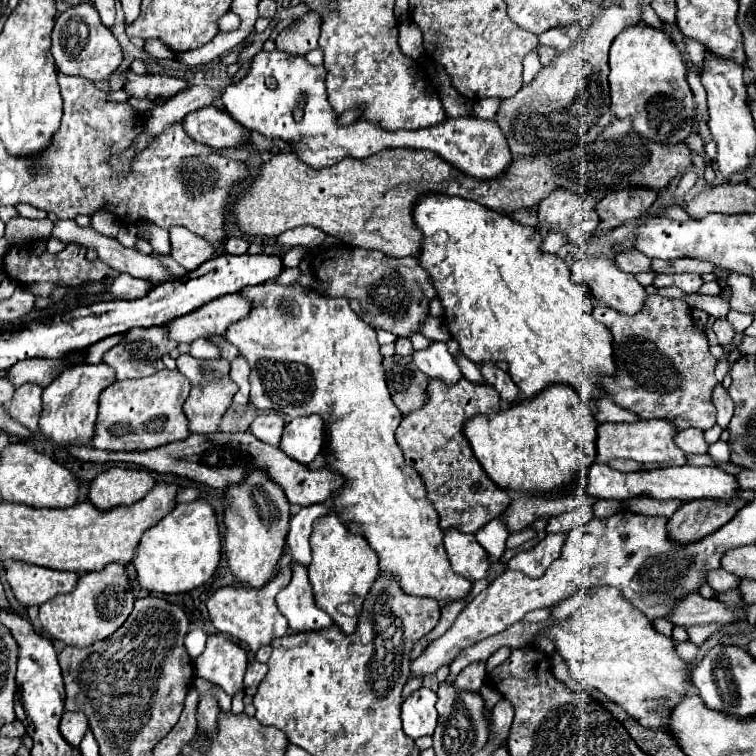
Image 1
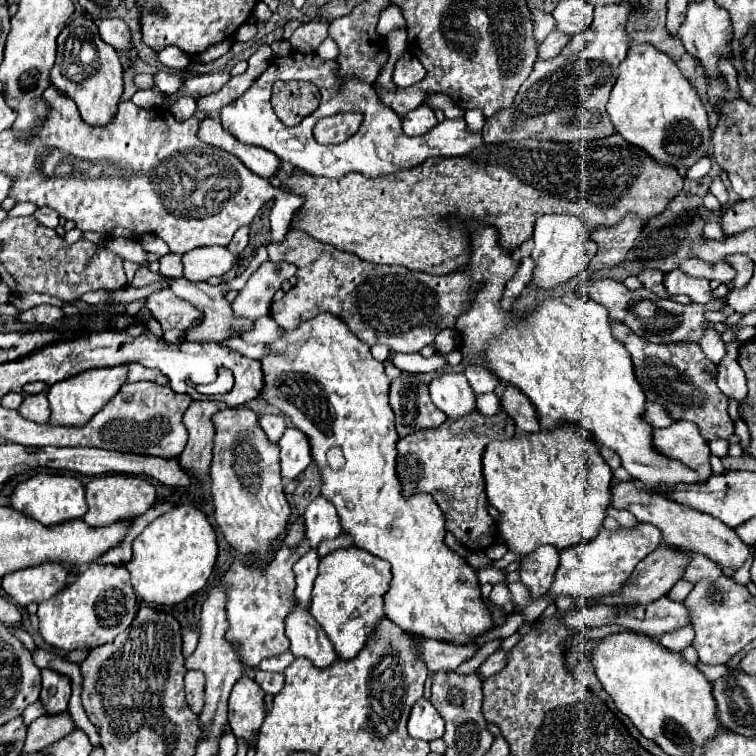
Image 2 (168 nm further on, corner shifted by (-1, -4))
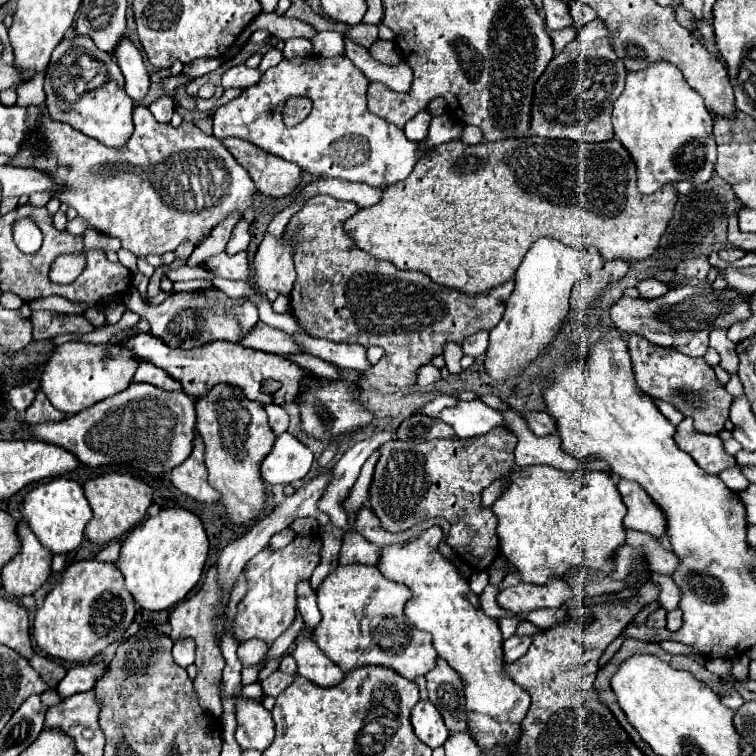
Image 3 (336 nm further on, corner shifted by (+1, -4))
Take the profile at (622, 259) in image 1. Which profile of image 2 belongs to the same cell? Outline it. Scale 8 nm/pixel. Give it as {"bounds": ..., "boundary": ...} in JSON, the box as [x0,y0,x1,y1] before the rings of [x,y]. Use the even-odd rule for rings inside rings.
{"bounds":[638,271,666,297],"boundary":[[[642,271],[642,275],[638,275],[642,287],[650,289],[652,293],[660,295],[660,297],[666,297],[666,289],[662,285],[662,271]]]}

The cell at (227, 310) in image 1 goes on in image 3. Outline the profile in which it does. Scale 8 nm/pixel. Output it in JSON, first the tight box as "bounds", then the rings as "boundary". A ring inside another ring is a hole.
{"bounds":[252,235,296,295],"boundary":[[[266,235],[260,243],[252,261],[252,271],[254,281],[262,293],[274,289],[276,293],[290,295],[296,279],[290,245],[292,243],[284,235],[278,239]]]}

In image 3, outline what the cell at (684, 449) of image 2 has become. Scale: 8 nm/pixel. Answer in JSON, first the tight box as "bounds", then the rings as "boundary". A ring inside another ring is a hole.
{"bounds":[674,417,736,475],"boundary":[[[688,417],[676,427],[674,439],[676,439],[676,445],[682,451],[688,451],[688,455],[692,455],[692,459],[706,473],[716,475],[722,469],[728,469],[728,467],[736,465],[736,459],[724,451],[722,439],[718,435],[698,433],[692,427],[692,419],[688,419]]]}

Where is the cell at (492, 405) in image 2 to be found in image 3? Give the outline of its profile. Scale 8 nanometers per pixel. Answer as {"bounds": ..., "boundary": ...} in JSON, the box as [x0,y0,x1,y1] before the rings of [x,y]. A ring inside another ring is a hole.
{"bounds":[500,409,580,471],"boundary":[[[504,409],[500,411],[500,415],[504,415],[504,419],[508,419],[508,423],[512,423],[512,431],[518,437],[514,455],[516,455],[516,465],[536,465],[536,463],[546,463],[552,465],[556,469],[562,471],[576,471],[580,469],[580,461],[574,455],[568,455],[560,443],[558,443],[558,435],[544,435],[544,437],[536,437],[526,421],[512,409]]]}

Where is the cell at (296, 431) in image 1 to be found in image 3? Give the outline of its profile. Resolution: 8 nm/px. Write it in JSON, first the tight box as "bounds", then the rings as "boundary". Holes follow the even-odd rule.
{"bounds":[260,433,312,485],"boundary":[[[282,433],[276,439],[270,455],[264,459],[260,471],[268,485],[288,485],[304,479],[312,461],[312,451],[306,445],[302,445],[290,433]]]}

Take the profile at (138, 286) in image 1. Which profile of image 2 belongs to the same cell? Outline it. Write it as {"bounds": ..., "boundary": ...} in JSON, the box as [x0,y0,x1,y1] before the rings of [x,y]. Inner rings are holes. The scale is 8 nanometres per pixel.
{"bounds":[146,289,202,331],"boundary":[[[170,289],[152,293],[146,299],[146,305],[150,307],[154,319],[162,325],[162,329],[180,329],[188,331],[196,321],[202,321],[202,311],[190,305],[184,299],[178,299]]]}

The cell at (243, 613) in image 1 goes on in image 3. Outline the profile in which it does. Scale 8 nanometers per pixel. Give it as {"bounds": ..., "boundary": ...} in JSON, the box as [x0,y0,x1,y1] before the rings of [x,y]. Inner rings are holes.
{"bounds":[232,537,320,647],"boundary":[[[294,537],[282,549],[264,547],[254,559],[246,563],[244,575],[248,583],[248,591],[244,599],[238,603],[238,613],[232,625],[234,637],[238,641],[246,639],[262,639],[268,647],[294,623],[296,617],[296,583],[302,579],[310,579],[314,567],[320,563],[320,537]]]}

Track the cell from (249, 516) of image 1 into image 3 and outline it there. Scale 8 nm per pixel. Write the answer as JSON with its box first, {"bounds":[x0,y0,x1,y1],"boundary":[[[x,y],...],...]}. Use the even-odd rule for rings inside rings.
{"bounds":[196,385,276,527],"boundary":[[[216,385],[208,395],[196,399],[196,433],[202,437],[206,445],[206,467],[208,467],[208,483],[220,491],[220,503],[224,507],[224,515],[238,527],[250,525],[264,509],[266,509],[266,485],[260,475],[260,463],[264,455],[272,451],[272,443],[276,435],[268,427],[266,411],[260,403],[244,399],[242,391],[230,385]]]}

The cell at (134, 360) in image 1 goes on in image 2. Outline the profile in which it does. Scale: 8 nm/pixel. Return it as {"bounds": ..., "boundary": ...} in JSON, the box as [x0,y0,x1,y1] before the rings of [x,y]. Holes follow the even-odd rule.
{"bounds":[128,363,168,385],"boundary":[[[132,363],[128,365],[128,383],[134,383],[134,381],[154,381],[158,385],[168,385],[168,379],[160,373],[160,371],[154,371],[154,369],[146,369],[138,363]]]}

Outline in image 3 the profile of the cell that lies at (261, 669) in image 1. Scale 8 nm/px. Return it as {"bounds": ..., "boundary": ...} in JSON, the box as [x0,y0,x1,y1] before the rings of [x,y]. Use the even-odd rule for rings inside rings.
{"bounds":[260,671,292,697],"boundary":[[[274,671],[270,677],[260,681],[264,695],[272,695],[272,697],[278,697],[290,683],[292,683],[292,675],[286,675],[282,671]]]}

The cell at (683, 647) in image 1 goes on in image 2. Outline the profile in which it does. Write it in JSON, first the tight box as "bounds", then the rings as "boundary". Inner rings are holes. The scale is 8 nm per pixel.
{"bounds":[698,665,736,681],"boundary":[[[698,665],[700,667],[700,671],[710,679],[710,681],[714,681],[714,679],[720,679],[720,677],[724,677],[724,675],[728,675],[730,671],[736,671],[736,669],[732,669],[732,667],[728,667],[728,665],[714,665],[714,667],[706,667],[706,665]]]}

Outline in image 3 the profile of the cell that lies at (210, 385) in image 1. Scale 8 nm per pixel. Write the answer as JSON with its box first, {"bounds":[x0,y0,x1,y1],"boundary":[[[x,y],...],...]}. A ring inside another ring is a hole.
{"bounds":[172,435,220,503],"boundary":[[[200,435],[194,437],[194,447],[192,447],[192,455],[180,465],[172,469],[172,483],[174,487],[178,487],[184,495],[196,499],[196,501],[204,501],[204,503],[214,503],[220,499],[218,491],[212,489],[206,481],[208,471],[204,465],[204,441],[200,439]]]}

